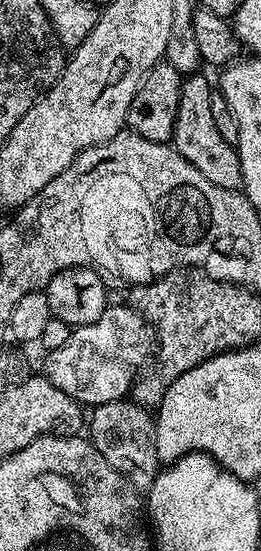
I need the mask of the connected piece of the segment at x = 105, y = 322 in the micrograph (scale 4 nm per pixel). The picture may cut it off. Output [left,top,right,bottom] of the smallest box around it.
[43,302,155,406]

